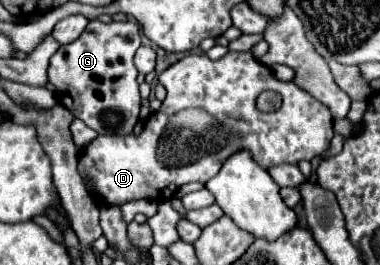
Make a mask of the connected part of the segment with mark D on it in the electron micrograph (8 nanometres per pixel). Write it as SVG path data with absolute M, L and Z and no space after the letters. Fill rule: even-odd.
M228 52L220 60L210 60L206 54L190 54L164 70L158 76L158 82L168 94L162 102L162 108L146 120L140 136L96 136L80 156L78 170L84 178L88 176L92 180L94 190L104 204L120 206L138 198L148 198L154 202L170 200L182 184L206 184L220 172L222 164L240 150L248 150L254 162L264 170L270 170L278 164L298 164L300 160L310 162L328 148L334 136L334 118L330 110L314 100L308 92L300 90L296 84L276 80L274 72L258 62L250 52ZM262 90L274 90L282 94L282 106L276 112L264 114L256 110L256 98Z

